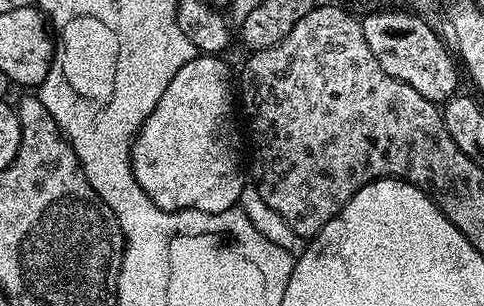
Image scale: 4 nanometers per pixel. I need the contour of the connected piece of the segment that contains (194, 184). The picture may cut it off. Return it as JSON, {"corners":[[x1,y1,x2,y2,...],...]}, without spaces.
{"corners":[[194,55,175,75,175,79,171,79,171,83,167,83,167,91,163,91,163,99,159,99,159,103,155,107,155,111,151,111,149,120,141,127,137,140,133,142,133,174,135,179,143,187,143,191,147,196,155,202,161,209,170,211,180,211,182,209,191,209,199,213,222,213,228,209,234,208,240,199,240,192,243,191,247,184,247,177,241,174,241,145,243,149,243,133,237,130,237,113,235,108,235,85,229,82,229,69,221,62,222,58,217,55]]}

